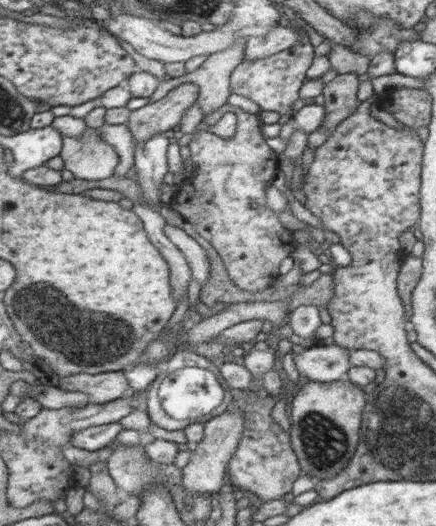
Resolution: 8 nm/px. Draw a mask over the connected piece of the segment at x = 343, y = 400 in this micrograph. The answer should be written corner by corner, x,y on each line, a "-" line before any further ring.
346,379
330,383
310,381
299,390
291,402
290,443
302,473
319,480
345,469
361,437
365,403
367,394

